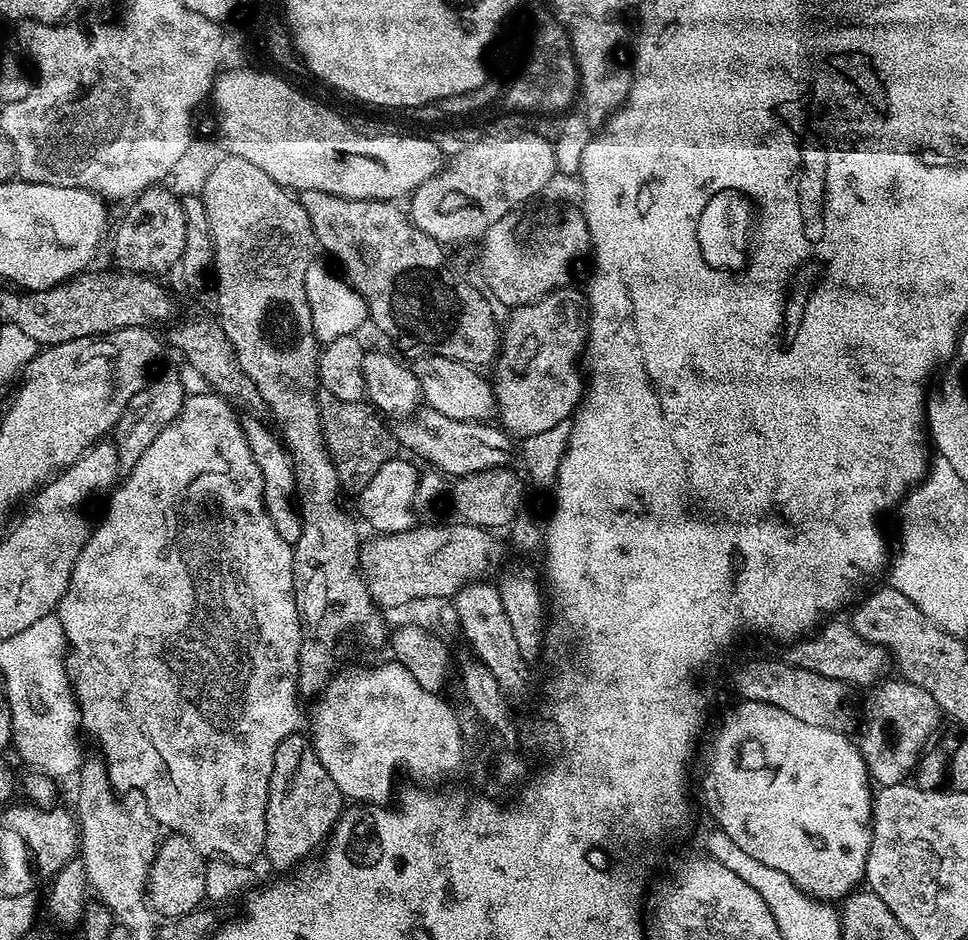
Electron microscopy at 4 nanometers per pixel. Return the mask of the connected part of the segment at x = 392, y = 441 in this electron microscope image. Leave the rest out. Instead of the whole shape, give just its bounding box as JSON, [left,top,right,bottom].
[316,388,397,494]

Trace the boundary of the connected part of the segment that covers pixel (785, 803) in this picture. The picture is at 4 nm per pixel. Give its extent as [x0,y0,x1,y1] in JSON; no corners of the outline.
[700,700,874,902]

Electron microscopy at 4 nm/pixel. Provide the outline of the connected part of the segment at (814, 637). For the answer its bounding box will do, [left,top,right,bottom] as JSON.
[786,618,890,686]

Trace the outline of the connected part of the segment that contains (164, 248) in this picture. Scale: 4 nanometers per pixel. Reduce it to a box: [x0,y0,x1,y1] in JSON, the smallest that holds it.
[112,186,186,274]

